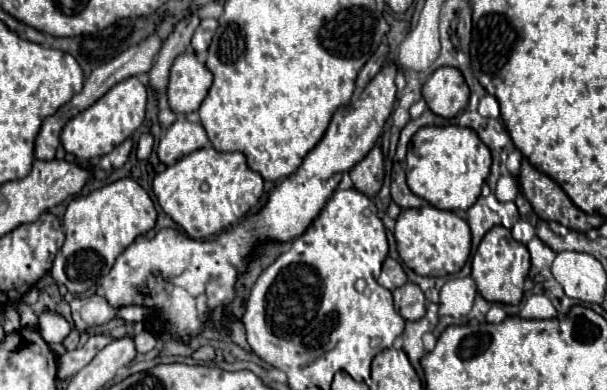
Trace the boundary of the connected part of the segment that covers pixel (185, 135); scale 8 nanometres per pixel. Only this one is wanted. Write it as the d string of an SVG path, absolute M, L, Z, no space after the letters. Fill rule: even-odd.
M180 118L162 136L160 146L158 146L158 158L164 164L174 164L178 158L194 150L200 150L206 144L208 144L208 136L202 124Z

